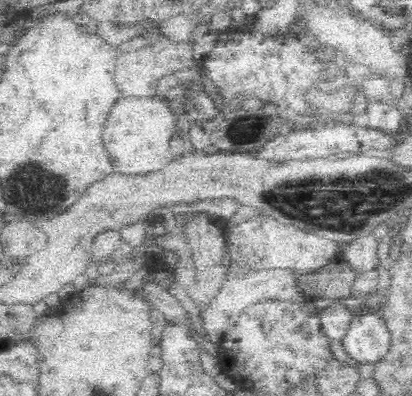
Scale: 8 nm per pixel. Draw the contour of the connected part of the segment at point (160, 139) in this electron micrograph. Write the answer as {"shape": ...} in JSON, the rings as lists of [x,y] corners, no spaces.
{"shape":[[[136,98],[116,100],[104,124],[104,136],[102,136],[108,152],[112,152],[112,158],[116,158],[114,170],[120,174],[146,174],[158,170],[154,168],[154,164],[166,166],[171,159],[166,146],[170,144],[174,128],[176,128],[176,116],[172,114],[168,102],[162,102],[158,98],[150,98],[146,102],[136,102]]]}

